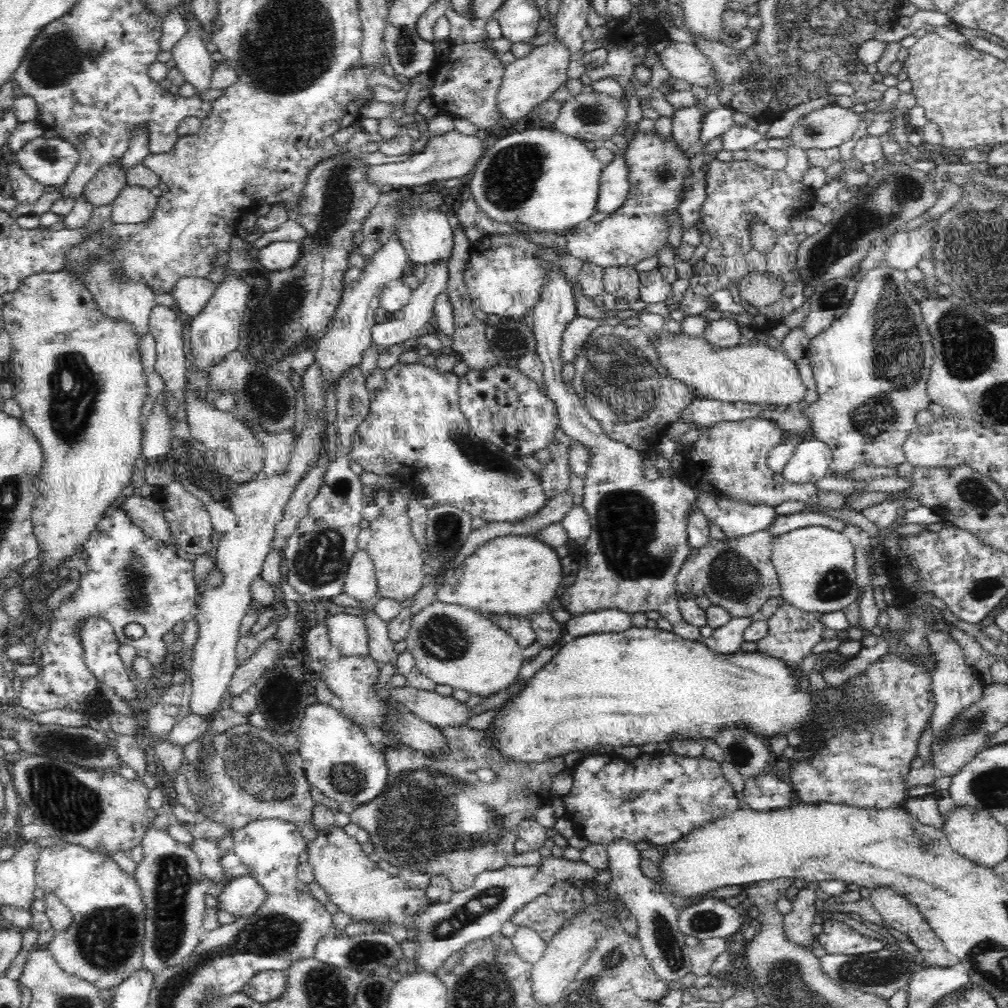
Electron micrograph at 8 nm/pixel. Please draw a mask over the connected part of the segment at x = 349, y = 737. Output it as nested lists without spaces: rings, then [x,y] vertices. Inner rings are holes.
[[[318,702],[307,706],[296,737],[305,776],[323,798],[352,802],[357,809],[385,791],[390,774],[385,753],[372,746],[368,737],[332,706]]]

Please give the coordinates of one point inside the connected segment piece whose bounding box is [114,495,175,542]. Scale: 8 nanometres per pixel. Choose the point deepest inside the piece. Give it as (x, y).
(147, 515)

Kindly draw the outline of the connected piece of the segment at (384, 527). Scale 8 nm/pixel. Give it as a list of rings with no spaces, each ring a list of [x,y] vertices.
[[[408,488],[392,492],[392,502],[380,510],[380,516],[370,522],[372,537],[366,549],[372,558],[376,588],[373,589],[374,600],[390,599],[401,603],[413,596],[425,585],[423,570],[423,550],[411,534],[410,520],[407,516],[407,504],[414,498]]]

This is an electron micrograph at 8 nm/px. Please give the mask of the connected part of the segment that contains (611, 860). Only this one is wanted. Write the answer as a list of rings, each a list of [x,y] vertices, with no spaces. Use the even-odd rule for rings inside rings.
[[[614,838],[610,842],[604,842],[606,859],[608,859],[609,871],[612,880],[608,884],[611,892],[622,896],[627,901],[627,910],[636,918],[638,923],[637,939],[640,941],[642,953],[646,957],[648,965],[654,970],[658,979],[664,980],[667,984],[674,981],[680,982],[684,976],[691,973],[691,952],[684,941],[684,935],[680,935],[676,918],[679,909],[675,908],[670,899],[664,895],[656,894],[655,884],[647,876],[640,873],[638,862],[640,853],[635,845],[627,838]]]

